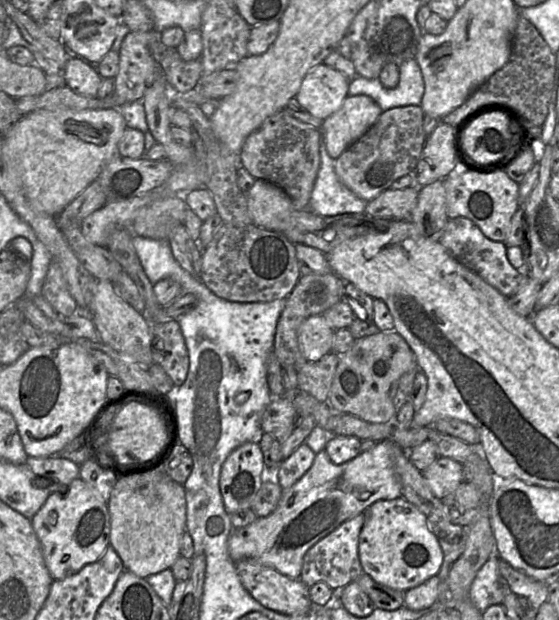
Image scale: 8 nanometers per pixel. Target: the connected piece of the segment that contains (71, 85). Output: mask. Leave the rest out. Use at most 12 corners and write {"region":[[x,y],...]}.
{"region":[[69,58],[62,76],[66,87],[96,97],[103,80],[96,69]]}

